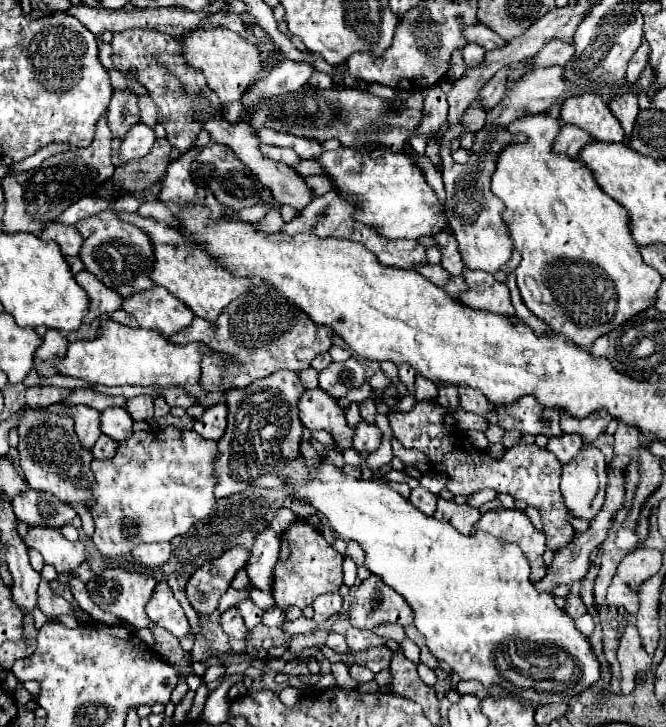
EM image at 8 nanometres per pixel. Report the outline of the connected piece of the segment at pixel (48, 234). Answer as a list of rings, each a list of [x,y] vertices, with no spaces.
[[[62,222],[48,224],[48,228],[40,232],[40,238],[54,240],[66,256],[78,256],[80,248],[82,248],[82,236],[78,234],[76,226],[72,226],[72,224],[62,224]]]

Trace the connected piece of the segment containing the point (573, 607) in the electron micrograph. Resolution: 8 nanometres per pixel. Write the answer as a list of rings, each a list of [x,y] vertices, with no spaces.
[[[570,592],[570,594],[566,596],[566,606],[564,606],[564,610],[566,610],[574,620],[588,612],[588,608],[586,608],[586,604],[582,602],[580,594],[574,594],[574,592]]]

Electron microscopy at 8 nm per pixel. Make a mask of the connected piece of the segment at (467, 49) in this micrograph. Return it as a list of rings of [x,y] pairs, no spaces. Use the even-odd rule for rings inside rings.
[[[466,44],[464,46],[464,50],[462,50],[462,54],[464,54],[464,64],[468,66],[468,62],[474,58],[476,60],[476,64],[480,64],[482,60],[484,60],[484,50],[478,46],[478,44]]]

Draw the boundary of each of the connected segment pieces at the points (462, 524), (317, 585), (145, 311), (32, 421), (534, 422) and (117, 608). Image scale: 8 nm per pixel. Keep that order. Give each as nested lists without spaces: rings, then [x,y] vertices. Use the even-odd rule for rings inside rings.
[[[438,496],[438,508],[434,518],[452,524],[460,534],[470,534],[474,522],[480,518],[480,510],[468,504],[456,504],[452,500],[444,500]]]
[[[296,520],[284,534],[282,534],[282,546],[280,546],[280,558],[274,568],[274,600],[276,604],[286,610],[290,606],[306,608],[314,602],[316,596],[338,592],[342,586],[342,562],[344,556],[336,552],[332,544],[326,542],[326,538],[304,520]]]
[[[162,286],[126,298],[122,310],[132,314],[142,328],[158,330],[164,336],[180,332],[194,320],[194,312]]]
[[[30,410],[20,420],[18,434],[20,434],[20,444],[18,444],[20,464],[32,490],[44,490],[48,494],[54,494],[66,504],[90,506],[94,502],[92,488],[96,486],[96,480],[90,470],[94,456],[90,450],[86,452],[84,446],[80,444],[70,418],[42,416],[40,412]]]
[[[524,396],[518,400],[518,404],[496,406],[486,414],[486,420],[492,424],[498,422],[504,430],[518,430],[522,434],[542,434],[546,438],[562,436],[558,408],[542,408],[534,396]]]
[[[110,568],[100,572],[96,578],[86,582],[86,590],[90,594],[90,600],[104,612],[114,614],[120,620],[130,622],[134,628],[144,628],[144,608],[150,602],[154,588],[156,588],[158,580],[154,576],[148,574],[140,574],[140,572],[126,572],[122,568]]]

